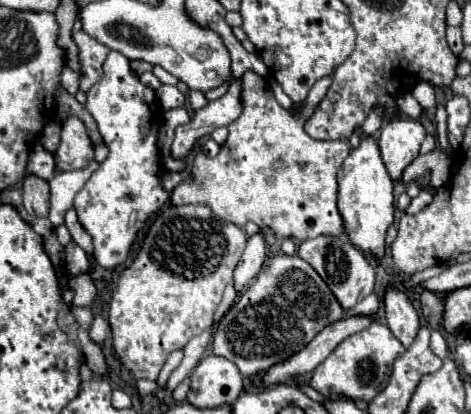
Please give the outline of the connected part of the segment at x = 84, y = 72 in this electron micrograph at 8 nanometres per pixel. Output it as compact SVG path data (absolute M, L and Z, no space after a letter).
M79 16L75 18L73 40L75 40L77 48L79 48L79 64L81 64L81 68L79 68L79 82L81 82L81 90L87 92L103 76L103 68L101 68L103 60L105 60L103 52L107 56L109 48L83 32Z

